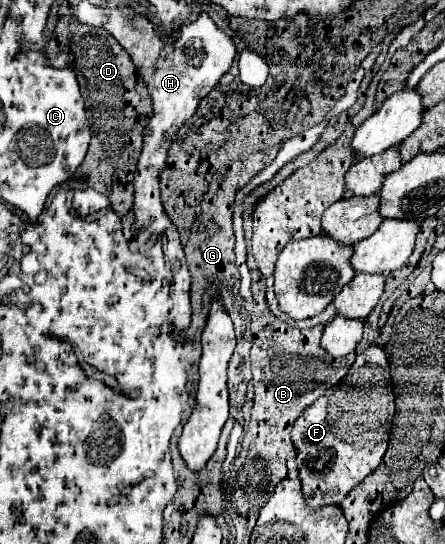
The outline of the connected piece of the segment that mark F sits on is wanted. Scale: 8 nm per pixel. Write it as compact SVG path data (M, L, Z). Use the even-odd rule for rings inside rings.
M372 343L356 357L348 375L306 407L294 421L292 443L298 451L296 463L308 507L340 505L348 491L380 465L388 447L392 417L394 389L388 357L384 347Z

